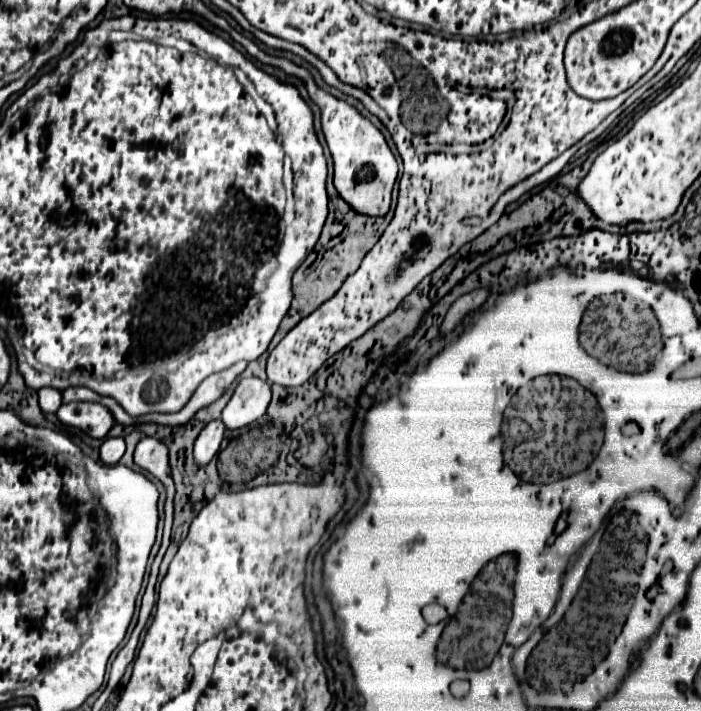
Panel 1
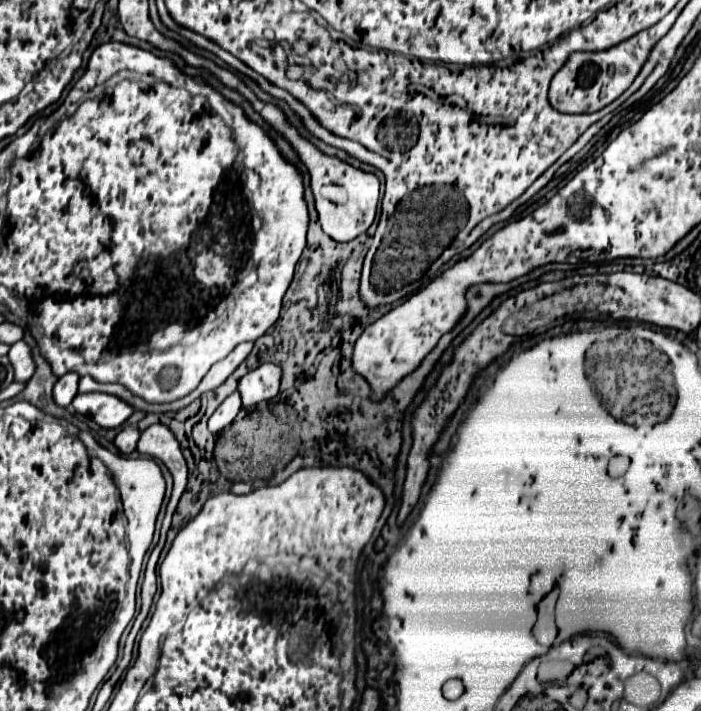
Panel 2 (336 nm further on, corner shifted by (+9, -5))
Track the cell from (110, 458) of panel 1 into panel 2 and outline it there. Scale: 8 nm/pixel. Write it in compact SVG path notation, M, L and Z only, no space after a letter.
M125 426L125 428L117 434L117 438L115 438L115 446L117 446L123 454L131 454L131 452L137 448L139 436L141 436L141 432L139 432L137 428Z

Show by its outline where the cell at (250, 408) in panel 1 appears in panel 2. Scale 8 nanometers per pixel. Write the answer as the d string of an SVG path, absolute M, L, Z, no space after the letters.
M261 364L257 370L251 370L249 374L245 374L245 378L241 378L239 382L243 408L275 398L279 392L281 376L283 372L277 364Z

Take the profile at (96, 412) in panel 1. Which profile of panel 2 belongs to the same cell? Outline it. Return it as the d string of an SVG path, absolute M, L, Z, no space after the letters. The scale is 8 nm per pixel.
M77 394L71 402L79 414L93 418L103 428L119 428L131 414L133 408L113 394Z

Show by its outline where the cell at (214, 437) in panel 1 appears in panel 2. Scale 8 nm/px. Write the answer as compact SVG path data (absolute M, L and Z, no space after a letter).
M235 390L231 396L227 396L221 402L221 406L209 418L209 430L211 432L221 432L225 426L229 426L235 420L235 416L237 416L239 410L241 410L241 396Z

